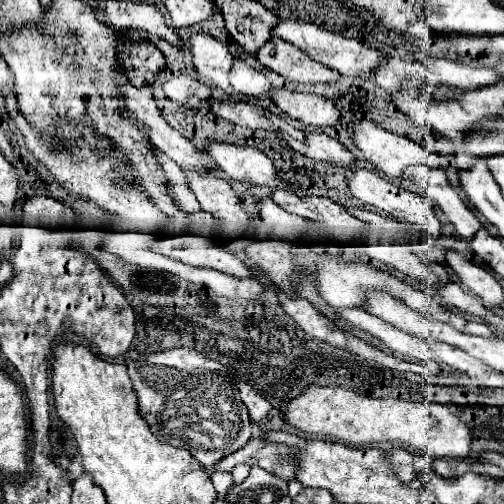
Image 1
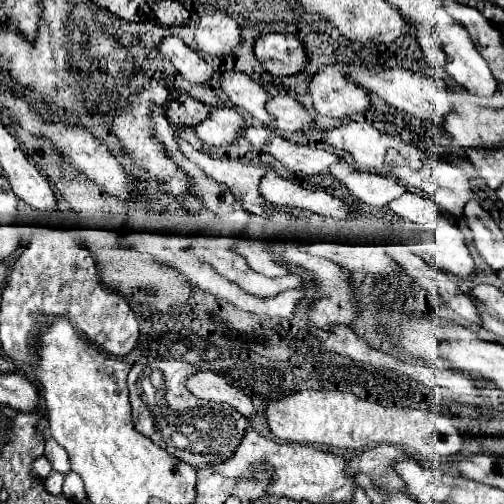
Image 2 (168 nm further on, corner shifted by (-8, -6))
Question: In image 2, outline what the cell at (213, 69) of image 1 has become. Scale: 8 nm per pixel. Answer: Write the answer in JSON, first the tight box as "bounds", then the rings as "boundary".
{"bounds":[220,70,274,126],"boundary":[[[226,70],[220,82],[222,82],[224,94],[232,100],[234,106],[252,114],[260,124],[266,124],[266,126],[274,124],[274,118],[266,112],[268,92],[264,90],[262,84],[254,82],[248,74],[242,74],[236,70]]]}

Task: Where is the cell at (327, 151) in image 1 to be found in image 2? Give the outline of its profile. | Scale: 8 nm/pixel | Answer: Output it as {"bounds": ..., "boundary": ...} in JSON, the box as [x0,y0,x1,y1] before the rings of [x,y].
{"bounds":[332,160,406,208],"boundary":[[[344,160],[332,166],[332,176],[346,184],[356,198],[378,208],[388,206],[392,200],[400,198],[406,192],[406,188],[400,186],[396,180],[368,172],[354,172]]]}

